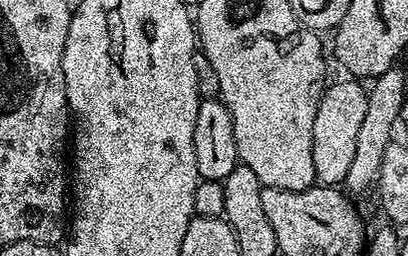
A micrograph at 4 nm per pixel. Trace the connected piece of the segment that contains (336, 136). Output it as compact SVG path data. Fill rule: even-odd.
M344 78L338 84L330 83L321 93L319 110L315 114L311 158L315 162L316 183L321 186L341 186L347 178L347 170L355 159L355 141L359 125L367 110L369 93L364 83ZM362 84L362 85L361 85Z

